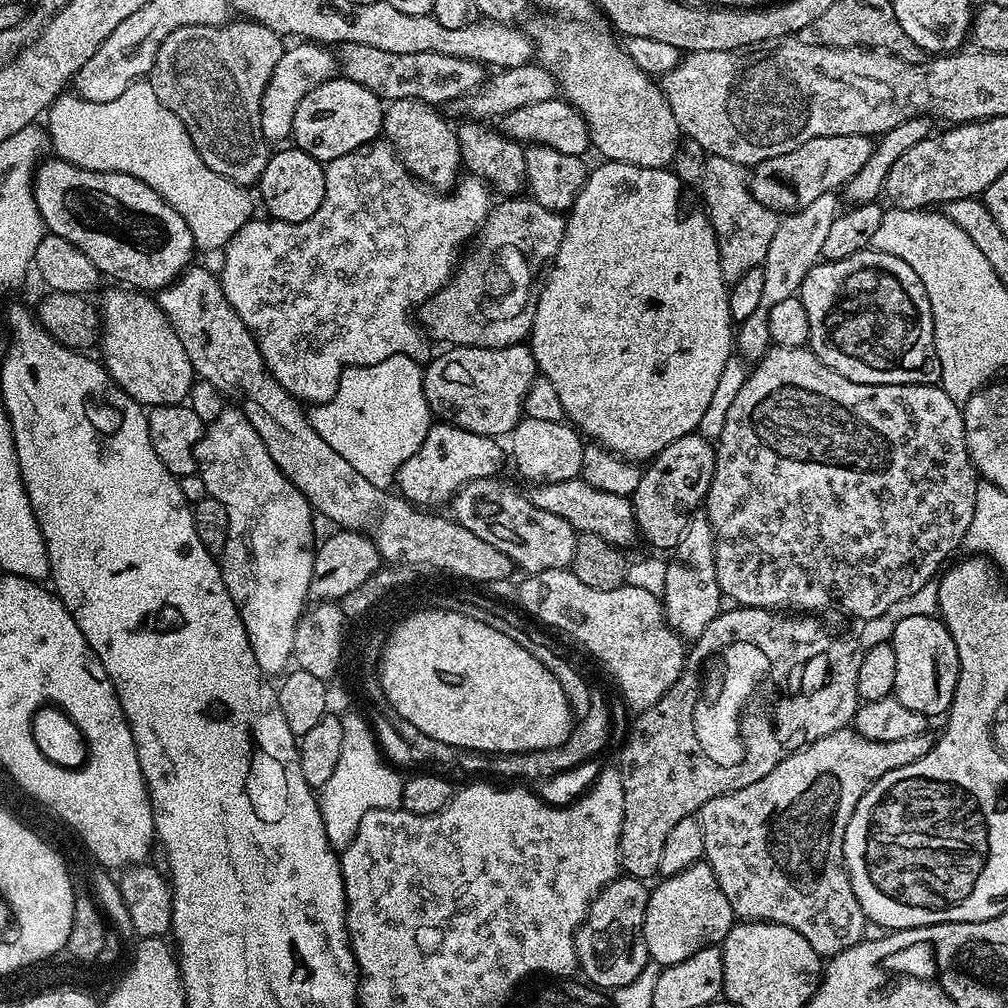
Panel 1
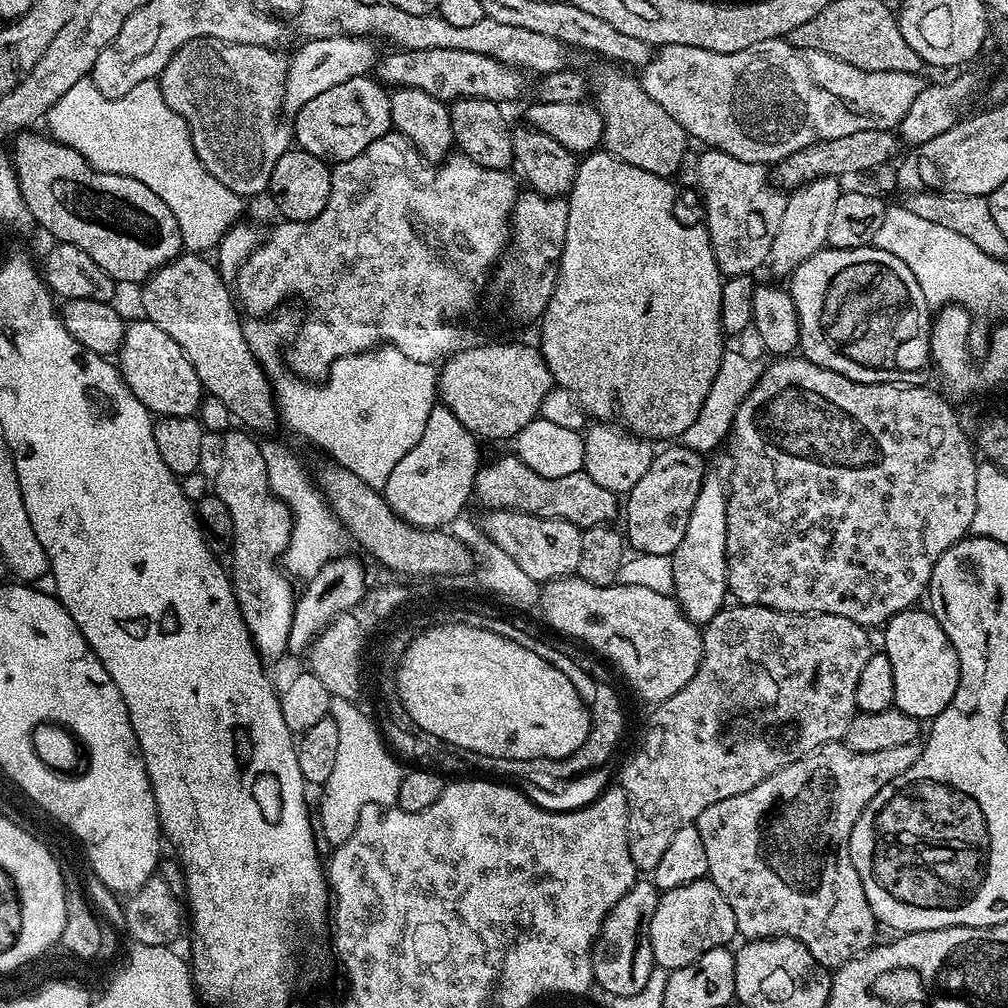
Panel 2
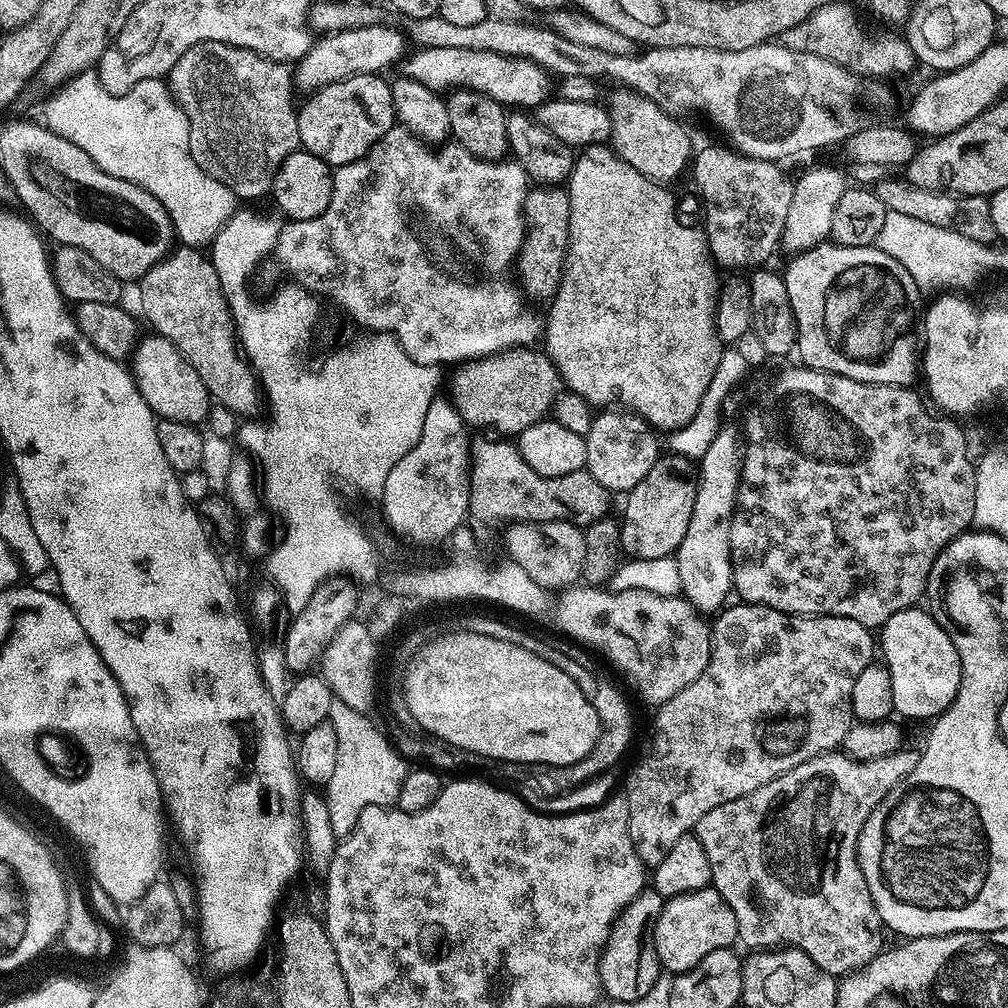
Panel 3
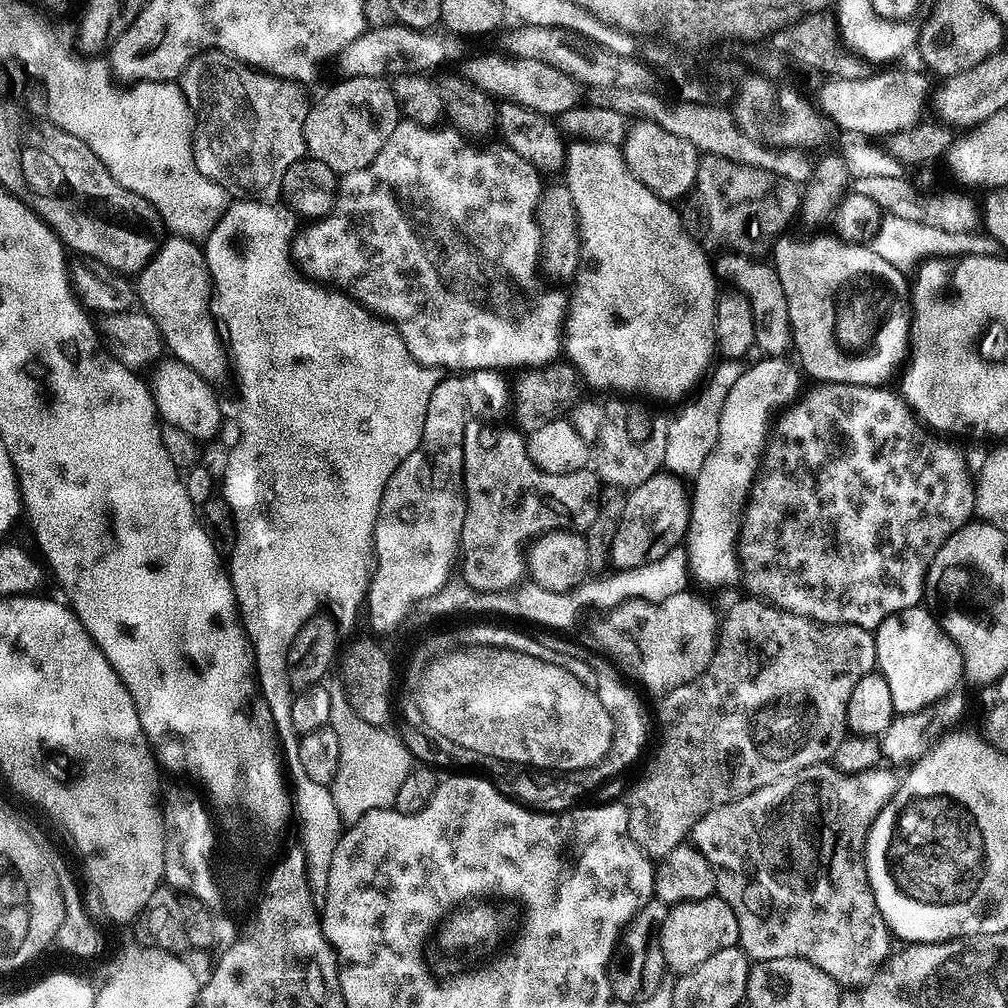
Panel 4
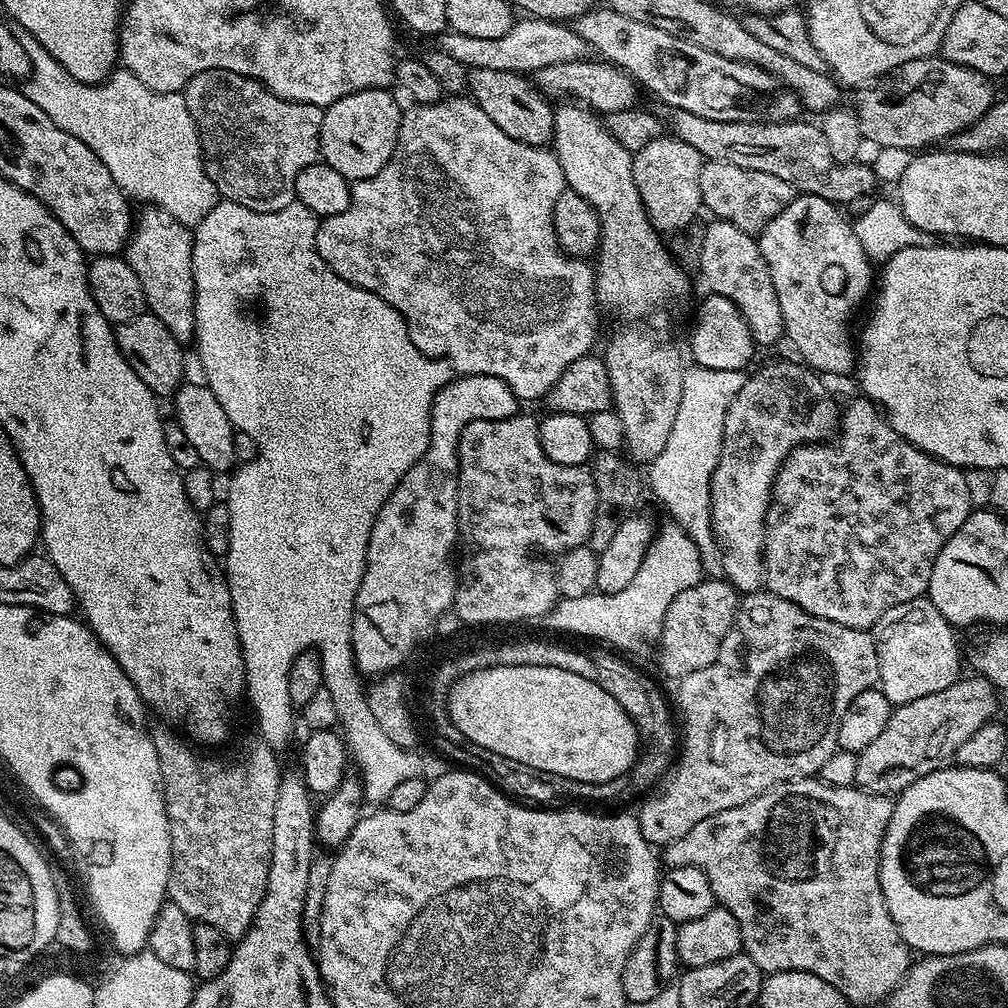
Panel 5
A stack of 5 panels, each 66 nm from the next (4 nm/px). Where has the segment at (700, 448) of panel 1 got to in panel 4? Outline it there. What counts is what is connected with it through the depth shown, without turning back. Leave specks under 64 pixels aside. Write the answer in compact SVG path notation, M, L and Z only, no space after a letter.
M666 470L655 472L646 482L631 489L624 500L624 509L616 520L614 542L611 543L609 565L615 571L640 568L664 557L687 537L691 512L690 492L679 477Z

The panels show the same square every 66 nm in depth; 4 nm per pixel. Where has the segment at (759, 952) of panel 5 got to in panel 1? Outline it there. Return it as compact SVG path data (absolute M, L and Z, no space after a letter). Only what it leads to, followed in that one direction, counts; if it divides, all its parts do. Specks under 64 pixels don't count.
M855 727L839 728L834 734L826 734L815 740L814 743L799 748L782 762L778 762L778 766L774 766L774 770L770 770L770 774L766 774L766 778L758 778L758 782L754 782L742 790L734 790L722 794L718 798L710 798L710 802L701 806L698 817L705 839L703 859L714 870L714 874L718 878L718 886L722 886L722 894L726 894L733 913L741 921L769 920L775 924L790 926L794 930L798 930L798 934L802 934L802 938L806 938L806 942L810 942L810 946L814 946L814 950L821 958L837 956L842 950L860 943L864 939L863 928L866 917L858 898L854 894L854 886L848 877L848 867L844 865L846 826L850 822L858 802L866 794L866 790L870 790L870 786L874 786L874 782L878 782L878 778L882 778L882 774L886 774L890 770L898 770L926 755L934 743L933 737L930 737L931 735L925 734L914 738L901 738L899 742L874 742L870 738L858 734Z

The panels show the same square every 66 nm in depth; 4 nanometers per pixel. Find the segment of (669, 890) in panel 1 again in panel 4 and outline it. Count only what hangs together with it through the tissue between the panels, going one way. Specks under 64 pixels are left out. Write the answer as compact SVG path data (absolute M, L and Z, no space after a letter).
M719 894L671 905L667 909L663 924L660 925L664 967L672 974L683 974L694 970L702 966L706 958L718 954L718 950L735 948L739 942L738 918Z

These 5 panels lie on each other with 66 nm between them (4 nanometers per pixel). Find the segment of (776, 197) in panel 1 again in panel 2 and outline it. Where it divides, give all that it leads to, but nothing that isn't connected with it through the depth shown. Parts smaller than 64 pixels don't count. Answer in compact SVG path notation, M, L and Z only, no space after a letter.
M862 130L858 134L846 134L846 138L817 140L815 144L779 161L775 165L774 176L785 189L795 190L820 177L845 178L844 176L852 176L855 172L868 172L871 168L882 167L895 154L896 144L898 145L897 137L886 130Z

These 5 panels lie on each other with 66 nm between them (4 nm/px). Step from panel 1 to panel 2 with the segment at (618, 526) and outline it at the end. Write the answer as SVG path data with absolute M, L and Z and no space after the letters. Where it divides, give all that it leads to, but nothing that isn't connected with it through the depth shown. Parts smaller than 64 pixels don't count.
M514 454L500 456L497 460L492 460L483 465L476 473L476 486L474 489L475 499L481 500L485 504L485 509L508 509L510 511L525 512L528 515L544 517L544 519L562 519L566 522L576 524L581 530L592 528L596 524L607 525L618 516L618 504L616 508L617 493L606 490L594 482L583 470L574 474L566 474L566 478L542 478L542 474L534 474L526 462L522 462Z

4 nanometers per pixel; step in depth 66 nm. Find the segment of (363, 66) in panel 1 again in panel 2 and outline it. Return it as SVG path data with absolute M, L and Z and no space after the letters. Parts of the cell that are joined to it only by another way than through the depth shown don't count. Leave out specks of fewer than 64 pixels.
M392 50L389 56L381 55L374 68L375 75L381 84L398 88L417 88L426 90L434 98L451 102L462 96L483 96L486 100L505 102L516 100L524 92L525 73L519 68L512 68L509 64L498 62L486 54L470 54L470 50Z

